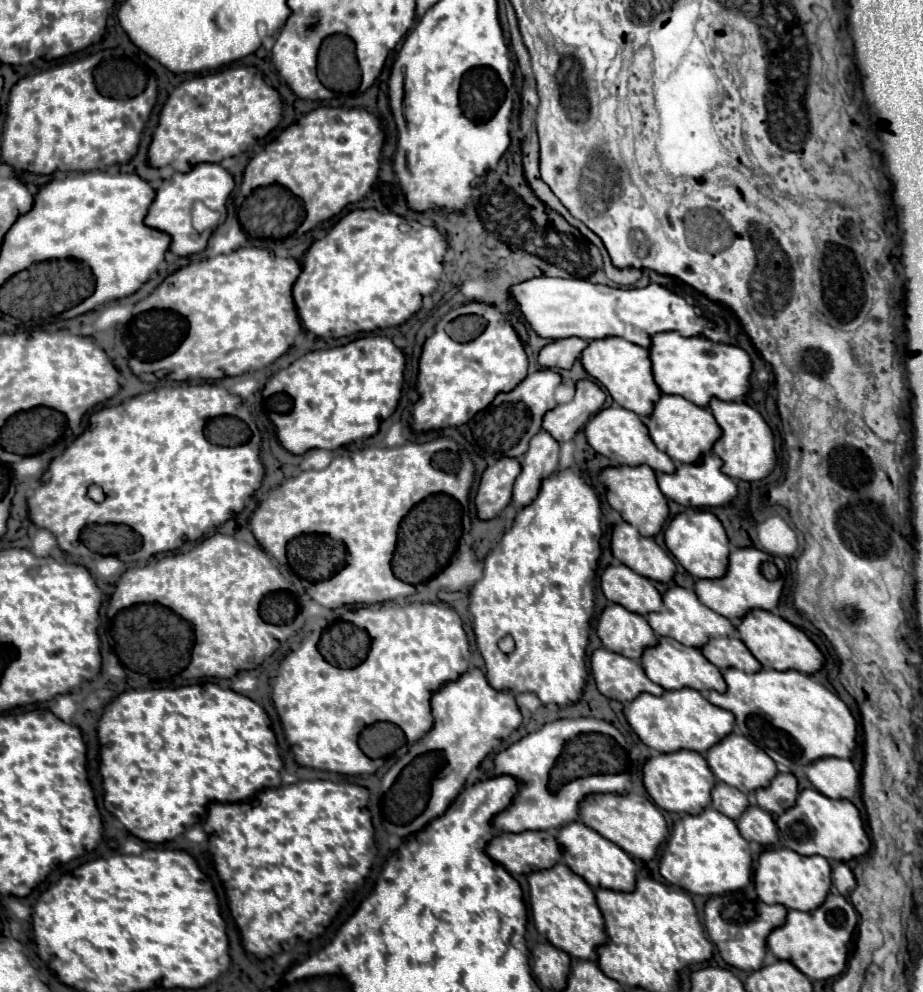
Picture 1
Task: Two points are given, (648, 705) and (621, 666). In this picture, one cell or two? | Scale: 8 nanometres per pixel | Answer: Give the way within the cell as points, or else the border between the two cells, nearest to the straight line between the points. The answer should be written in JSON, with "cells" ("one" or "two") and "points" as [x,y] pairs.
{"cells":"two","points":[[625,704],[632,702],[632,700],[635,700],[640,694],[643,693],[653,694],[654,696],[661,696],[661,693],[664,693],[665,691]]}

